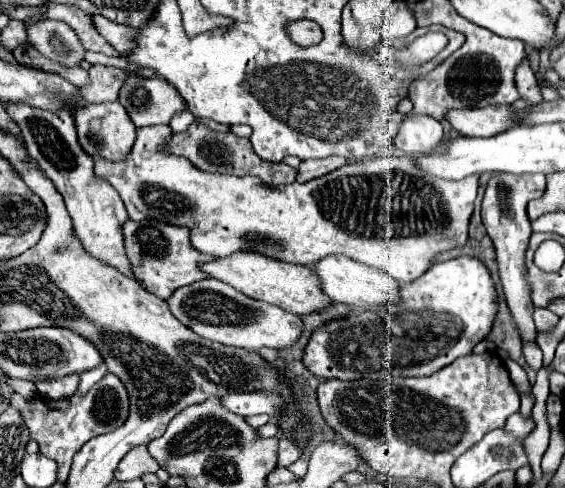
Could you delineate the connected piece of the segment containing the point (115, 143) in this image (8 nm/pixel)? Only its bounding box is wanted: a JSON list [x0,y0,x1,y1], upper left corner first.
[75,100,135,160]

